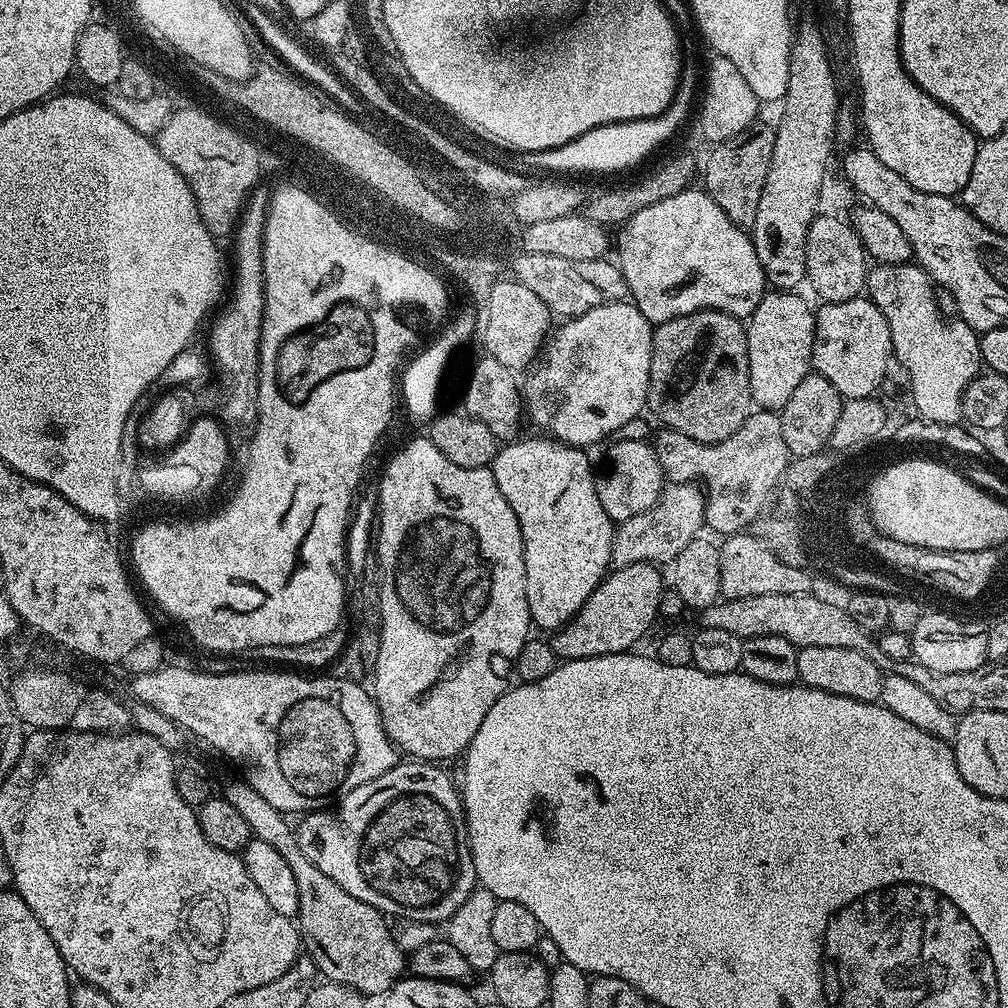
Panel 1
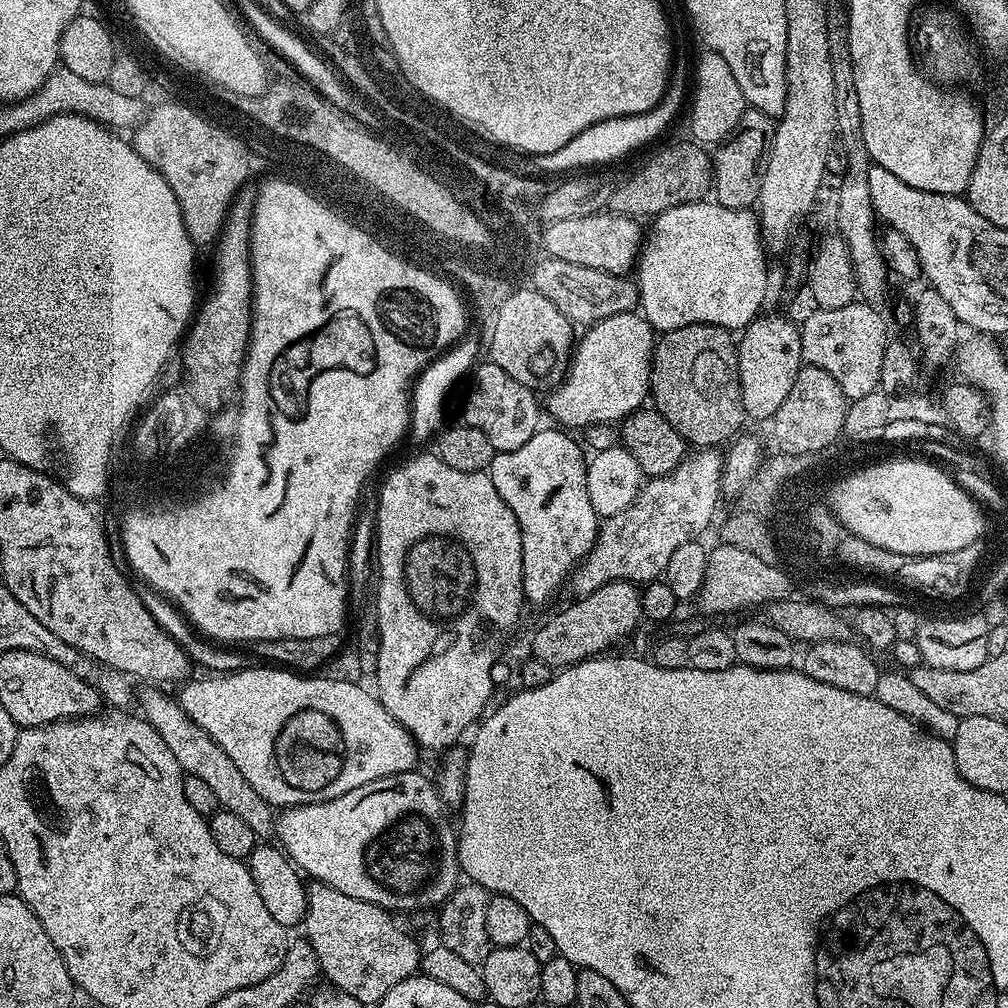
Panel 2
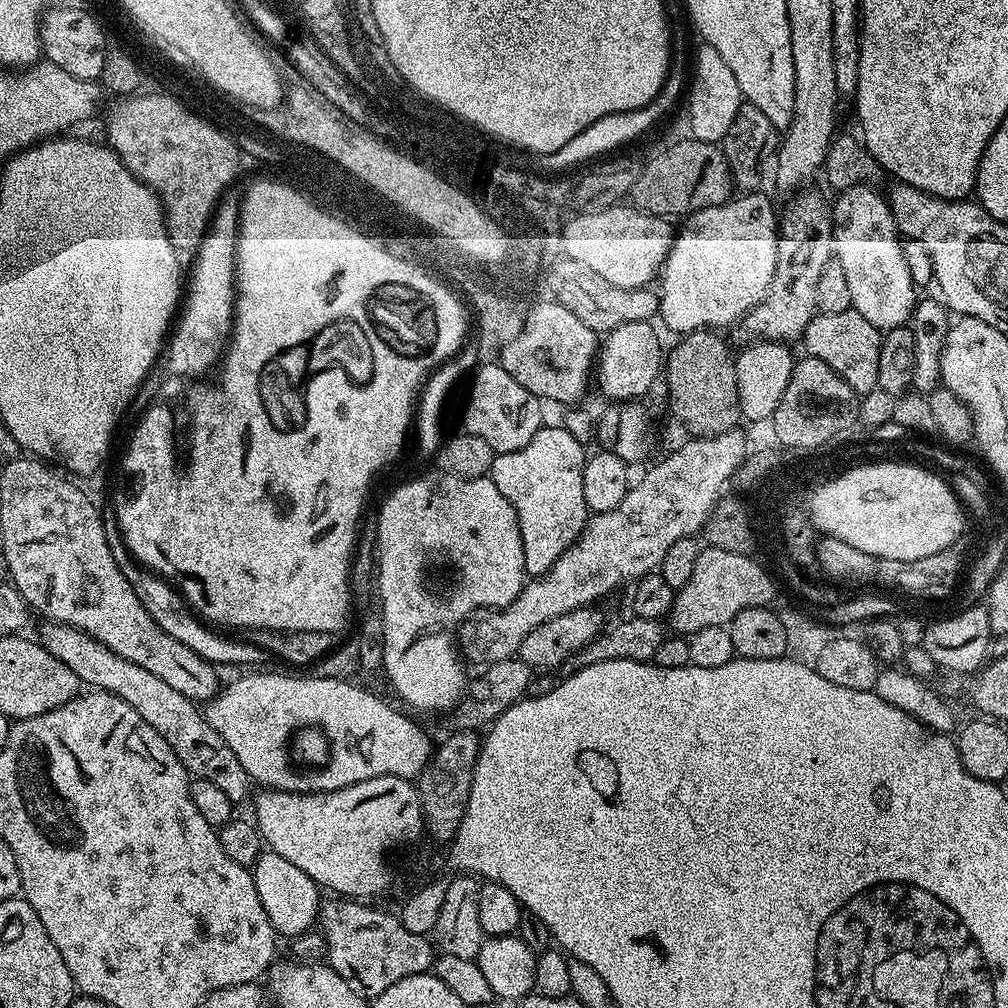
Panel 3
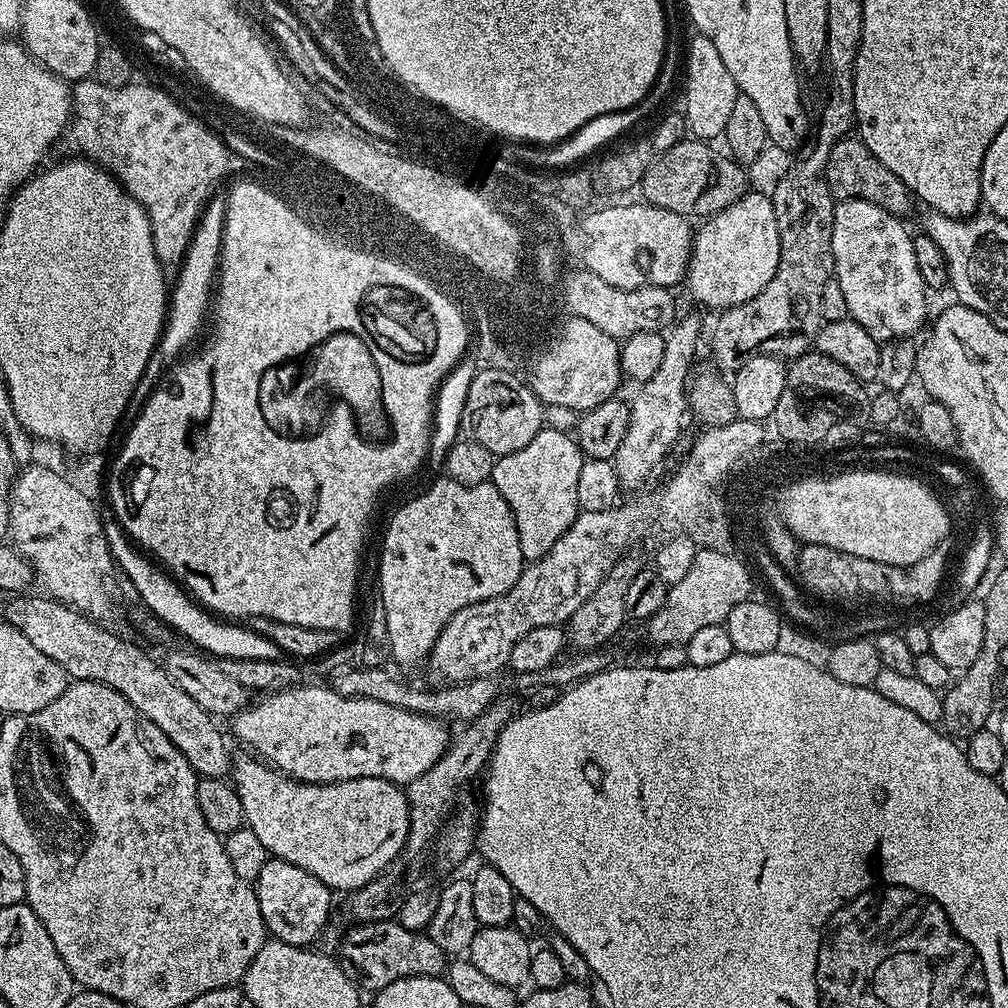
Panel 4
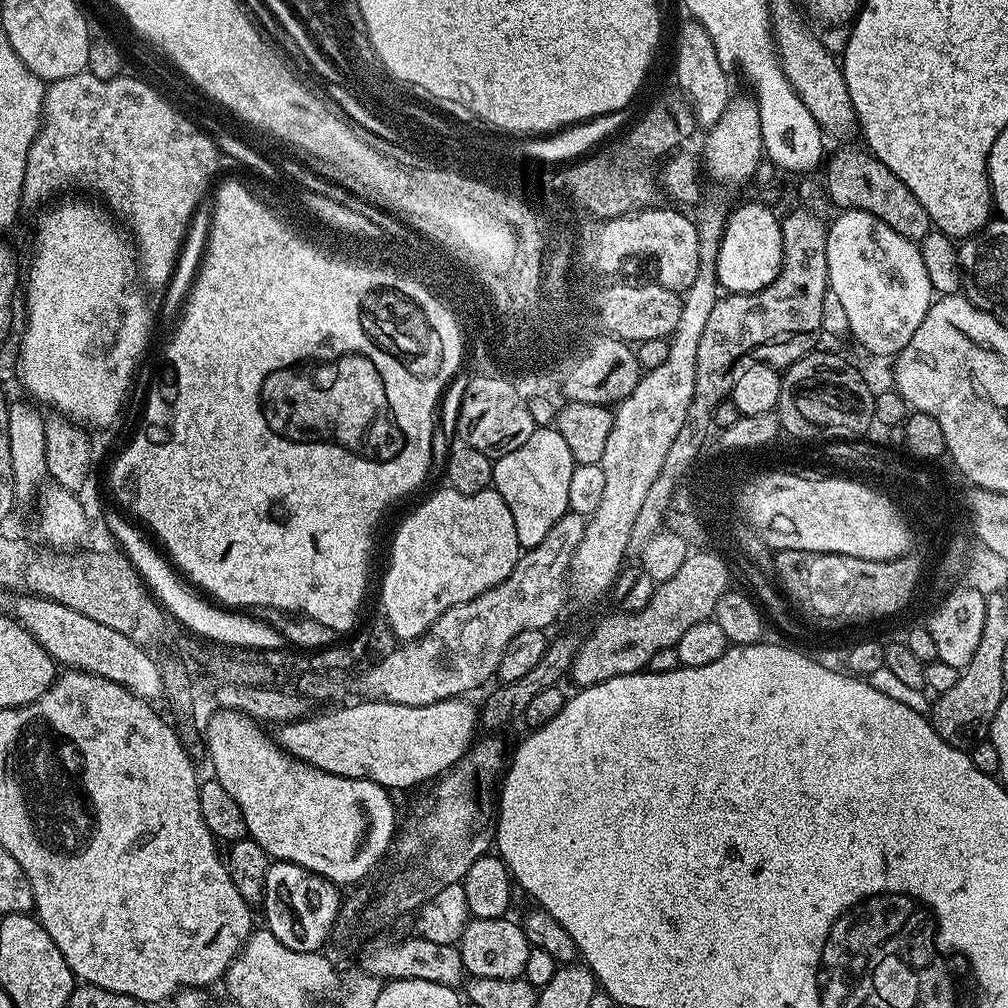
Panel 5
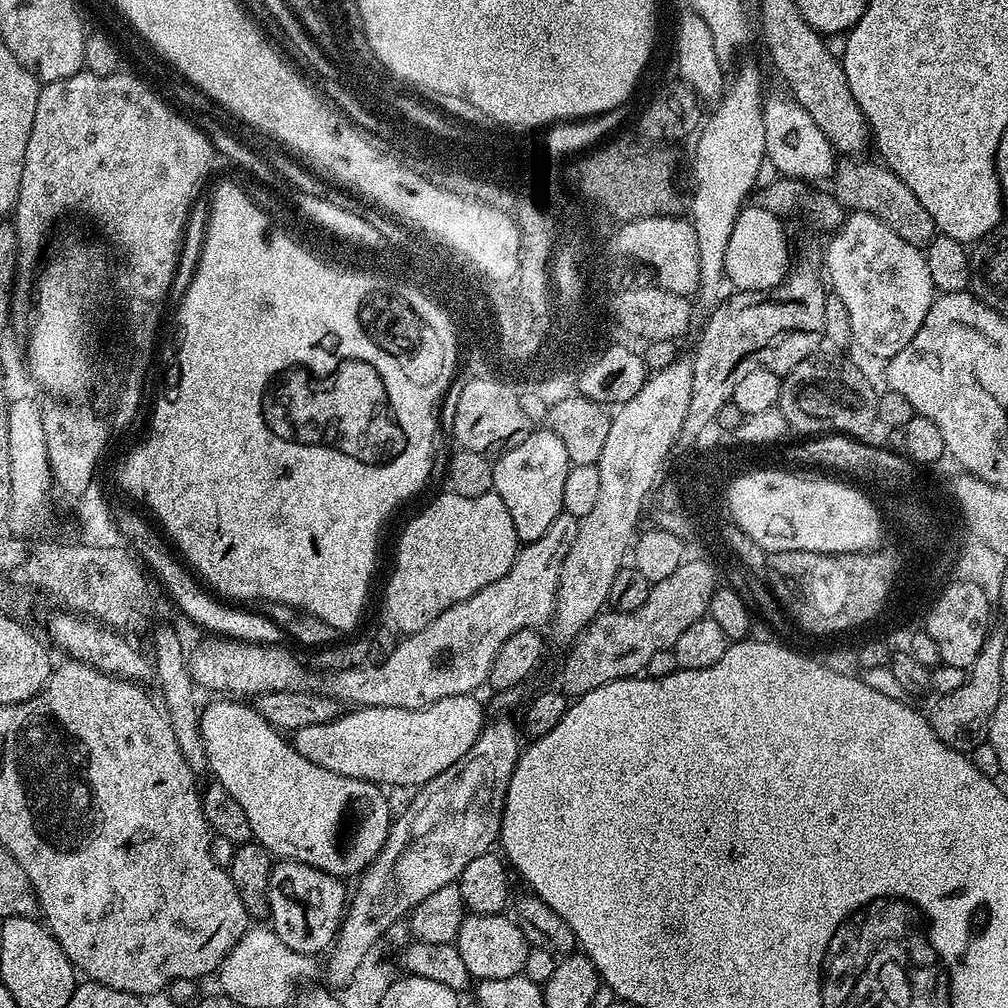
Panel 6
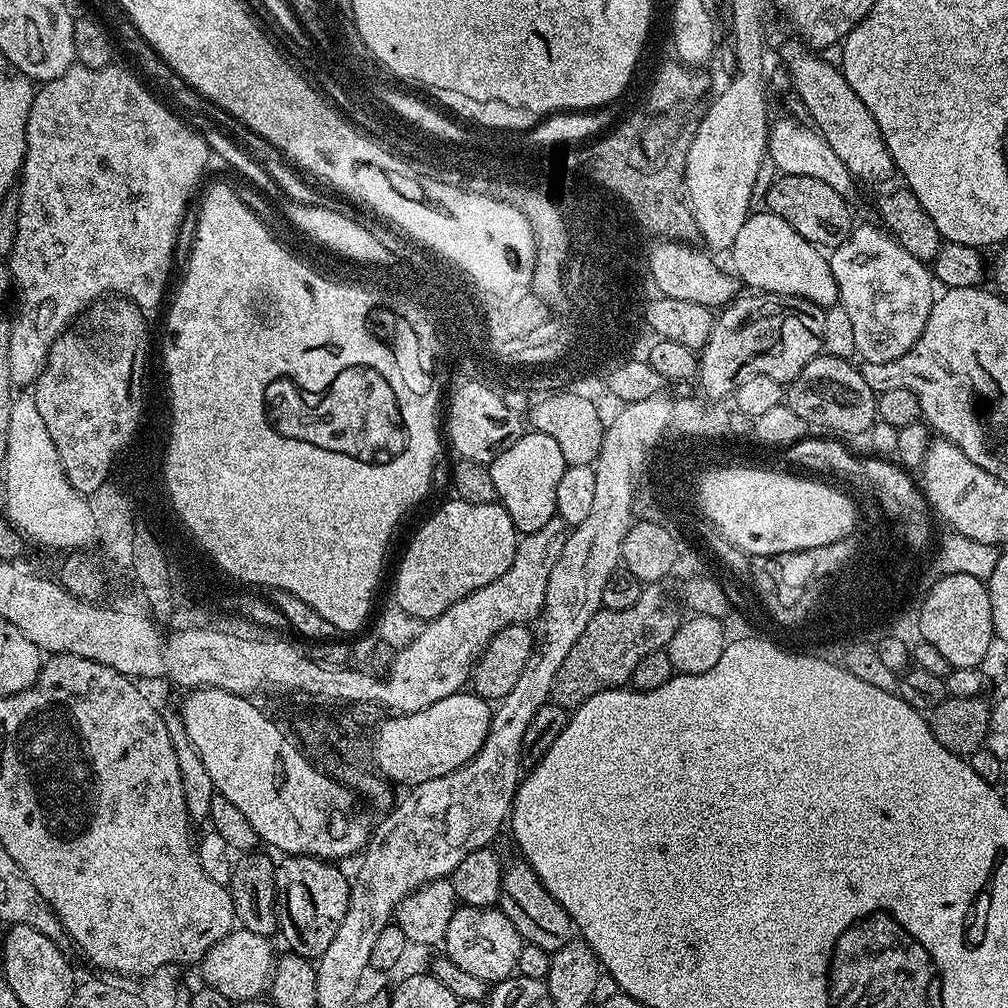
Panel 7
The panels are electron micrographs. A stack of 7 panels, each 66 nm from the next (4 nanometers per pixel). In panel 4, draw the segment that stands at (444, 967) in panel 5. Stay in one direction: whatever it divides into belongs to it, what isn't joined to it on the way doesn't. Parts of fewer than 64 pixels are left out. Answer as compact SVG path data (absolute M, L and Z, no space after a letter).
M395 919L357 923L343 933L338 963L345 974L365 993L378 993L402 978L440 978L445 975L450 960L438 946L438 942L434 942L427 934L415 936L406 925L398 923Z

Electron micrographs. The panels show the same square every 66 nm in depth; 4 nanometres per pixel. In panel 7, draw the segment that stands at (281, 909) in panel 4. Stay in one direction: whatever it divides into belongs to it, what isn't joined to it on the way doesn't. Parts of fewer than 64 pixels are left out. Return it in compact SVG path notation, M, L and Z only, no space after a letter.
M285 855L276 865L276 891L282 897L282 904L288 907L288 925L283 925L282 936L288 939L293 953L298 956L319 958L338 933L342 920L346 917L350 880L339 872L335 863L315 856Z

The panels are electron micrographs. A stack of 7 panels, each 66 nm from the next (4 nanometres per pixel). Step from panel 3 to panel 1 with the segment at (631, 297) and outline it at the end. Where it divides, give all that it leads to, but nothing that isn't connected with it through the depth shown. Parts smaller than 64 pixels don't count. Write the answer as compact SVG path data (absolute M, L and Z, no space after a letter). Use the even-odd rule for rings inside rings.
M521 251L511 261L511 275L522 286L534 290L547 306L553 317L571 318L594 310L594 306L618 304L629 299L626 278L620 273L619 263L608 258L598 260L575 260L557 258L555 254L534 254ZM612 263L612 264L611 264Z

